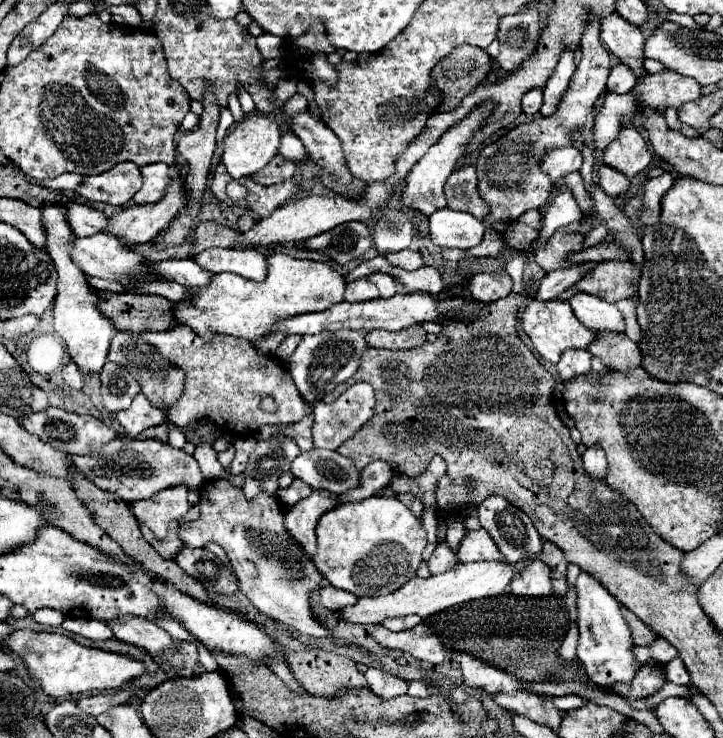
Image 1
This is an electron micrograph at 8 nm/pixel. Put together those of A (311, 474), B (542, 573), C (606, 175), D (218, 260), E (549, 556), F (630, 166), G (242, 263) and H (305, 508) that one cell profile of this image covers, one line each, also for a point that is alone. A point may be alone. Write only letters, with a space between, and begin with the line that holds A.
A
B
C
D G
E
F
H

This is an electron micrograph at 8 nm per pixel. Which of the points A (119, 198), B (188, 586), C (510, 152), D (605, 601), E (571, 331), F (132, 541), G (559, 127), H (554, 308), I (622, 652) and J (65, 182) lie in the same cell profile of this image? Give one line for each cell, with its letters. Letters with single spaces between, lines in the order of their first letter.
A
B F
C G
D I
E H
J

